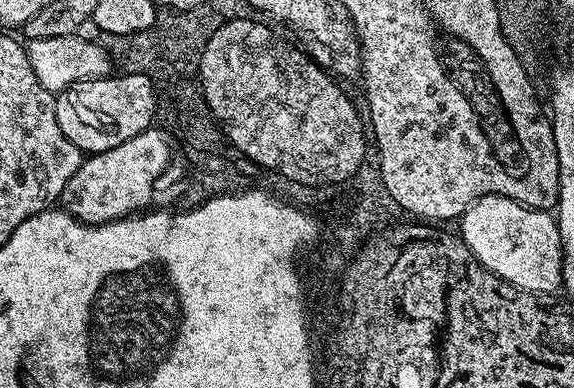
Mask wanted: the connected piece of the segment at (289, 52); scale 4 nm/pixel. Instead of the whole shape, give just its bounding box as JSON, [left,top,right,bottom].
[203,23,368,185]

